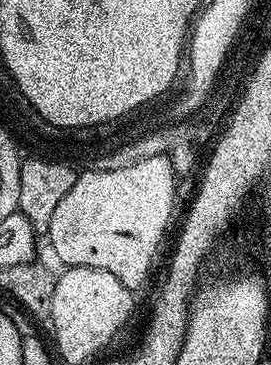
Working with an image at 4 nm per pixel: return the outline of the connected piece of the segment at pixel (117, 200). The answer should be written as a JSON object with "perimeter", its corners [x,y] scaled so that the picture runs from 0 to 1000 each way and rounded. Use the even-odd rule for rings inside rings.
{"perimeter":[[[613,422],[506,441],[469,460],[399,468],[310,466],[277,490],[269,518],[225,540],[196,581],[196,605],[170,641],[210,707],[247,732],[387,737],[446,770],[446,781],[509,792],[557,742],[557,718],[601,666],[601,641],[631,611],[631,575],[646,567],[646,458]]]}

